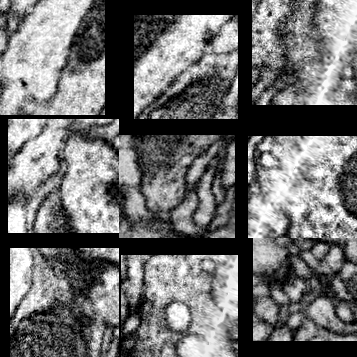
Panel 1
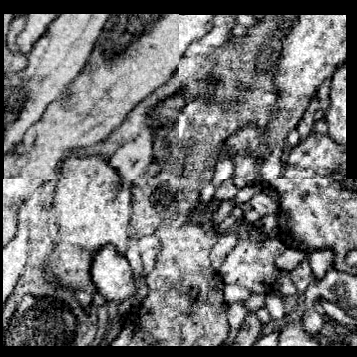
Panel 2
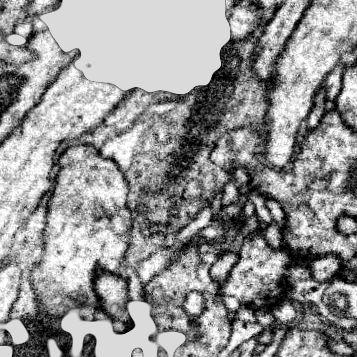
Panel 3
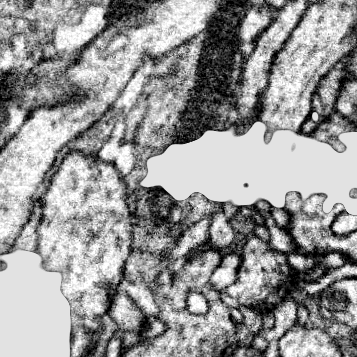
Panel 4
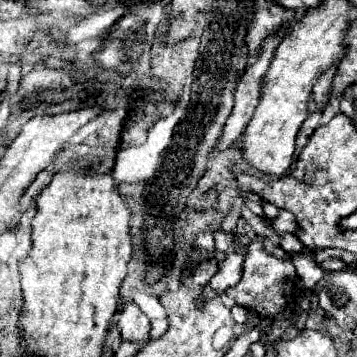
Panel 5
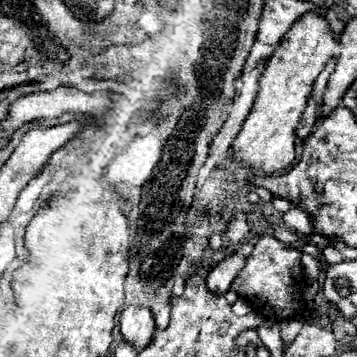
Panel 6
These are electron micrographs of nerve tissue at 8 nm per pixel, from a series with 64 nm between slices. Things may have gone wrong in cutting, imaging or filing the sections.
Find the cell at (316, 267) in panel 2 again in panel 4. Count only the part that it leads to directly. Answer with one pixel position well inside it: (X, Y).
(332, 261)

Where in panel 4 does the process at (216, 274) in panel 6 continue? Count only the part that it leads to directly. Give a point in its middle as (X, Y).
(225, 275)

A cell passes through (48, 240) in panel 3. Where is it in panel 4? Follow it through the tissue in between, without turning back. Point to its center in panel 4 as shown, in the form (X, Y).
(86, 234)

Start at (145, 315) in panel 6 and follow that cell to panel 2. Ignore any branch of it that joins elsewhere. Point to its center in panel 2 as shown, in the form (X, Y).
(112, 274)

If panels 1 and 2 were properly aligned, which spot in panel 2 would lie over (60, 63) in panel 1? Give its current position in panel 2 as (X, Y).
(81, 74)

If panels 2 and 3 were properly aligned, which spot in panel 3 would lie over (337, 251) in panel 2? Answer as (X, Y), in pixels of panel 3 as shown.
(337, 263)

